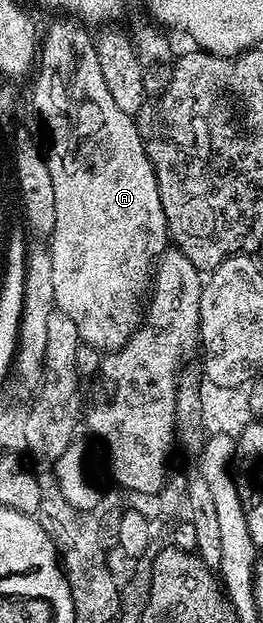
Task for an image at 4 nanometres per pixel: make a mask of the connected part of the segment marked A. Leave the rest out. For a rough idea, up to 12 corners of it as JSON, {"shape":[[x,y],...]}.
{"shape":[[50,23],[56,309],[121,350],[170,246],[89,27]]}

